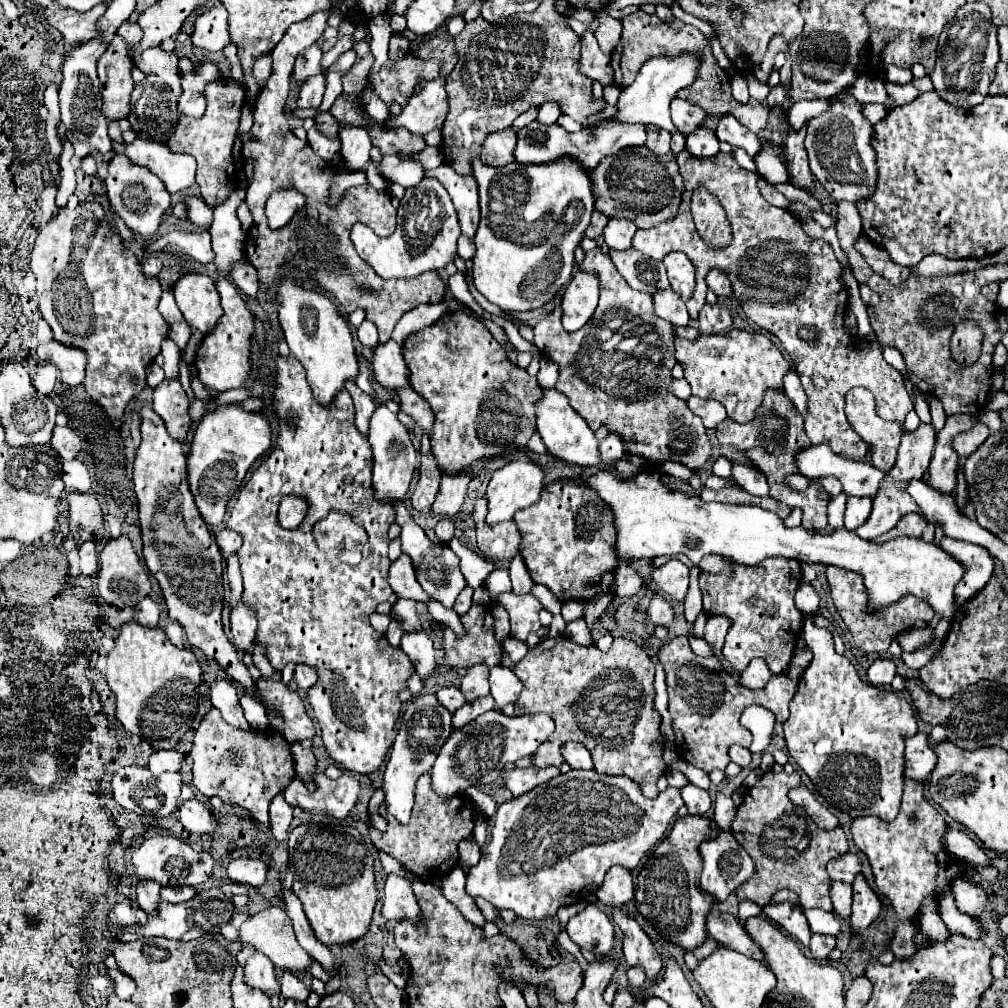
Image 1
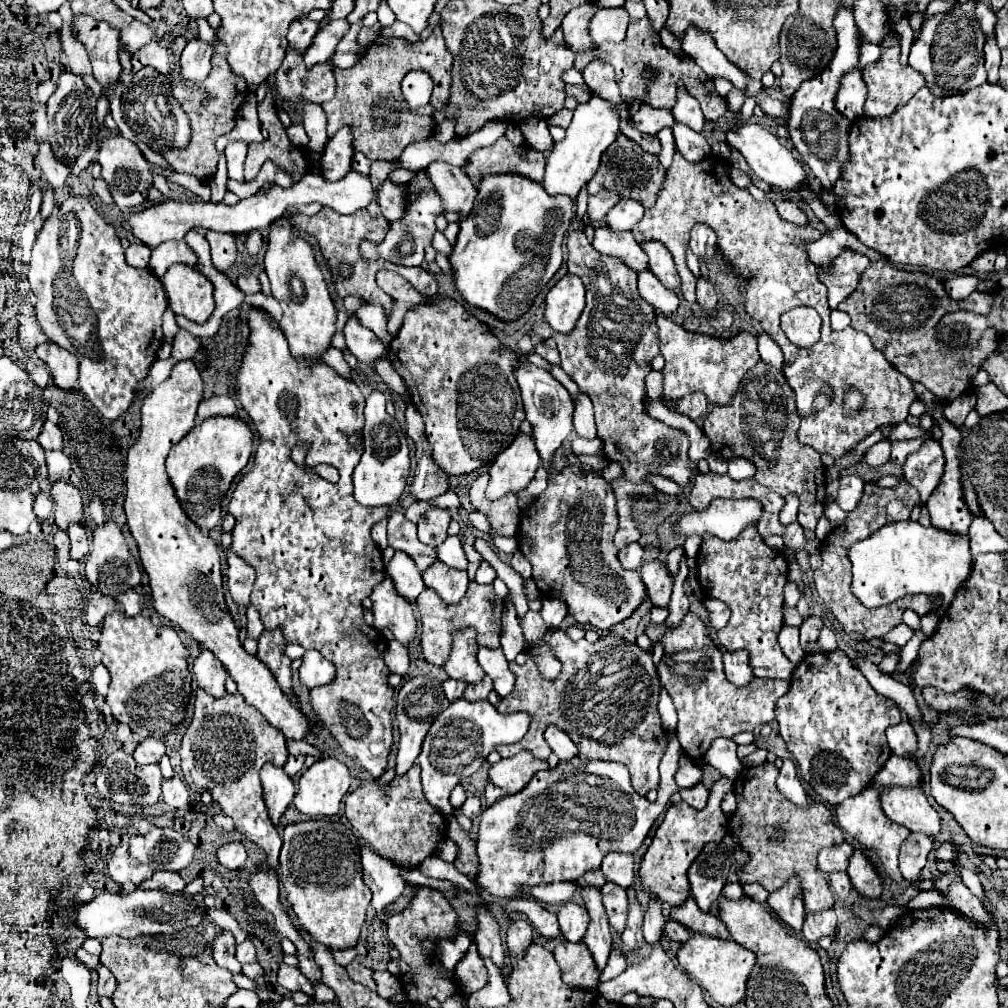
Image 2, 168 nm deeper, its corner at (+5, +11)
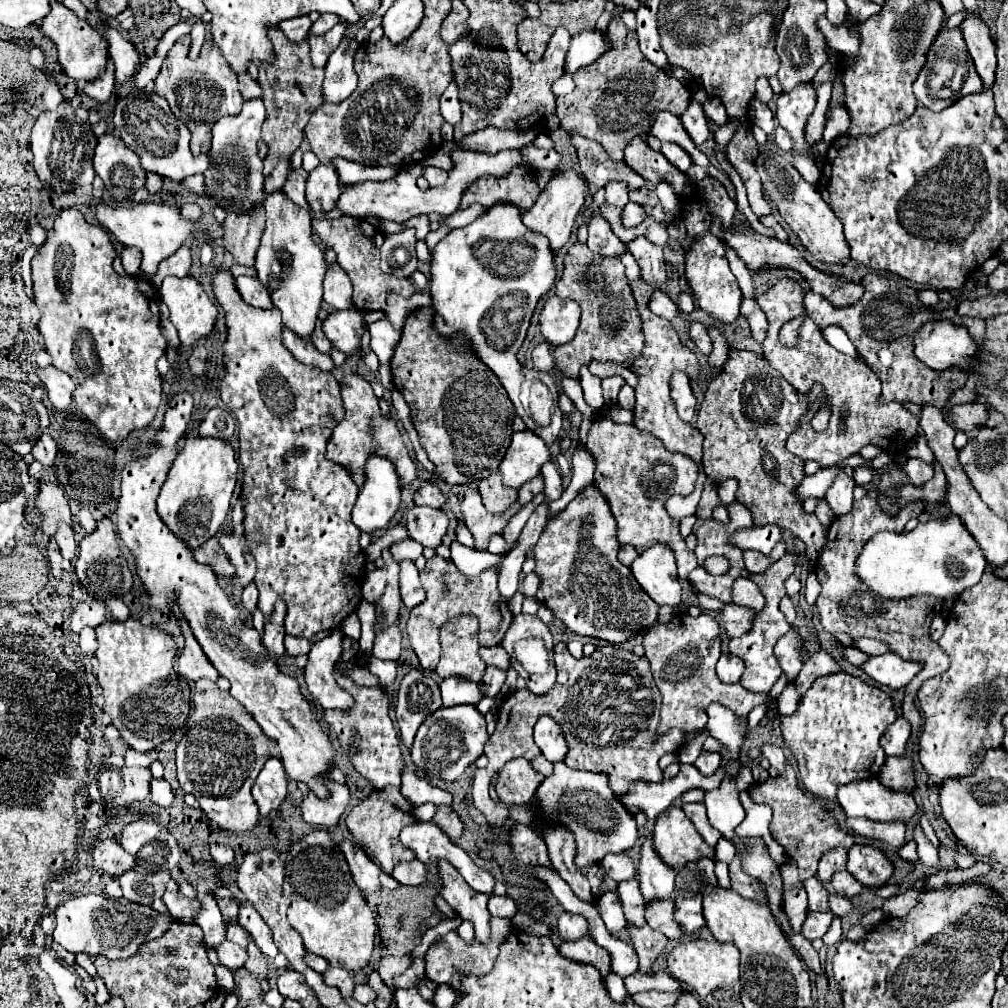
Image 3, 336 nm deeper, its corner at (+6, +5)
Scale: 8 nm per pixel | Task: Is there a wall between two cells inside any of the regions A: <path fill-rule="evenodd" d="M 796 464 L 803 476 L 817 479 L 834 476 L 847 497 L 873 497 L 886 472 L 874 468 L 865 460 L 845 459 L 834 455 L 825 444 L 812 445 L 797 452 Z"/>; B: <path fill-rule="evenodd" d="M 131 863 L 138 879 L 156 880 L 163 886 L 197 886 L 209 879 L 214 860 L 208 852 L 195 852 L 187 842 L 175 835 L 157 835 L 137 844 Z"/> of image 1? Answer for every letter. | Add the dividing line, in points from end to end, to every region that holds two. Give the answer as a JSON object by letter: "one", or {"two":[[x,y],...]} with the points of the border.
{"A":"one","B":"one"}

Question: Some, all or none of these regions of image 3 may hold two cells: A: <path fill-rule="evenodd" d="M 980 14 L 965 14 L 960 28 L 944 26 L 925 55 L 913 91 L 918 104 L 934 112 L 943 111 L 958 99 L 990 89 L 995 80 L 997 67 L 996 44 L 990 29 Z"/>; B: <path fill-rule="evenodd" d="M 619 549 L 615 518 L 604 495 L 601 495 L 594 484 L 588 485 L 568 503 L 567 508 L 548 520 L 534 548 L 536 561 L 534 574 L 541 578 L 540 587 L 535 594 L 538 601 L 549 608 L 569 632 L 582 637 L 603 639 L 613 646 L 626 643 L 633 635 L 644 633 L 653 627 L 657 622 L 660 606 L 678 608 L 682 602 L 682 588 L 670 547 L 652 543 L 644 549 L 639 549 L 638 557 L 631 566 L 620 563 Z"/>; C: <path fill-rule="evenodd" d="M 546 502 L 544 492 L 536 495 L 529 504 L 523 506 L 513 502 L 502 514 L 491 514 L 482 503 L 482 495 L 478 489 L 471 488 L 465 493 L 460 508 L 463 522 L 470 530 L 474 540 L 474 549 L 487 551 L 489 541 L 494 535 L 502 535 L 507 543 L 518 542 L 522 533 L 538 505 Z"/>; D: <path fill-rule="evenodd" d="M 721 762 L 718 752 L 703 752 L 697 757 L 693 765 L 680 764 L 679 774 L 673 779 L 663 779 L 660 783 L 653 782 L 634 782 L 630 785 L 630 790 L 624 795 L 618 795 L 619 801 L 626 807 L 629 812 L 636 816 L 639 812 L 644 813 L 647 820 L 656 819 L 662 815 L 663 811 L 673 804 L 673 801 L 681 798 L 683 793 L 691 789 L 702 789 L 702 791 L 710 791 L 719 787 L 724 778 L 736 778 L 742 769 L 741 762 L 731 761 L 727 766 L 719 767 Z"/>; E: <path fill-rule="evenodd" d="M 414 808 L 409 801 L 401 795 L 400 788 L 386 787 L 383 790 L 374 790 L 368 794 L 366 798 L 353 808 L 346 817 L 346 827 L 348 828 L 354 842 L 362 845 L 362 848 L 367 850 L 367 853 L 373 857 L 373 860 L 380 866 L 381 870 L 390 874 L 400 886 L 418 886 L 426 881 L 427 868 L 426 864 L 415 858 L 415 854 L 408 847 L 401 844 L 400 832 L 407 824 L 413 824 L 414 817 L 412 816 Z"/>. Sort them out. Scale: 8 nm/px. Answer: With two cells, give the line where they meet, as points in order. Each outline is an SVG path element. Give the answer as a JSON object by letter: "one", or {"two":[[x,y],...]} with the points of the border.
{"A":{"two":[[960,28],[968,55],[974,66],[974,71],[980,78],[984,88]]},"B":{"two":[[629,566],[630,573],[636,582],[659,606]]},"C":{"two":[[524,507],[504,526],[502,534]]},"D":{"two":[[691,765],[705,775],[711,775],[719,767]]},"E":{"two":[[415,858],[399,862],[390,874]]}}

